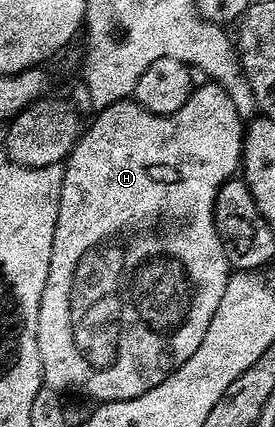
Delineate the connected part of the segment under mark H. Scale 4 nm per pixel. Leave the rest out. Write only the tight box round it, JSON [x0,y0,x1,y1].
[40,83,244,404]

